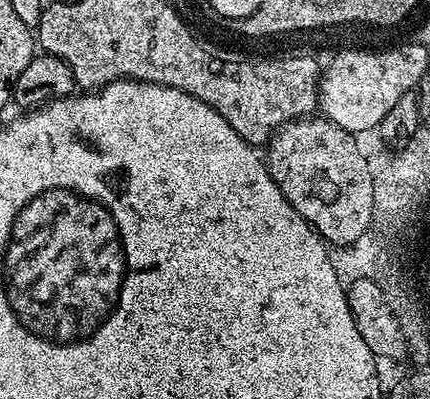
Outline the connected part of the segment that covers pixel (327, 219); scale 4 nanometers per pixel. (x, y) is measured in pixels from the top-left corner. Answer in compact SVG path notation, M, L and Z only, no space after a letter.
M319 116L299 117L272 134L264 149L264 160L284 199L309 221L323 241L331 246L354 244L370 221L373 207L373 175L368 171L366 156L355 134L344 131L336 123L324 123Z

